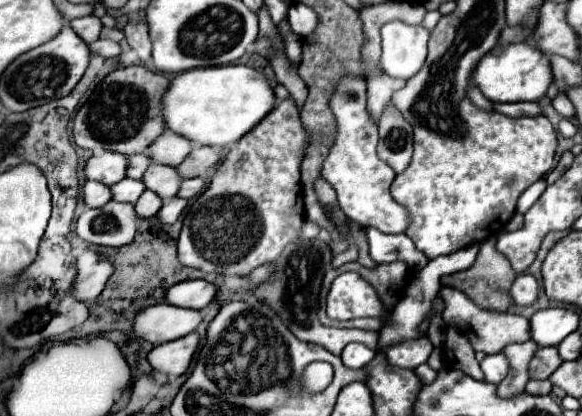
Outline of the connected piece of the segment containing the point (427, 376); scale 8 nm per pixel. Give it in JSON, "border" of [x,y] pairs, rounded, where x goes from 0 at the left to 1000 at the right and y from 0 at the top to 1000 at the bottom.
{"border":[[[729,873],[713,887],[713,901],[723,911],[727,928],[732,928],[749,911],[751,894],[746,892],[734,873]]]}

